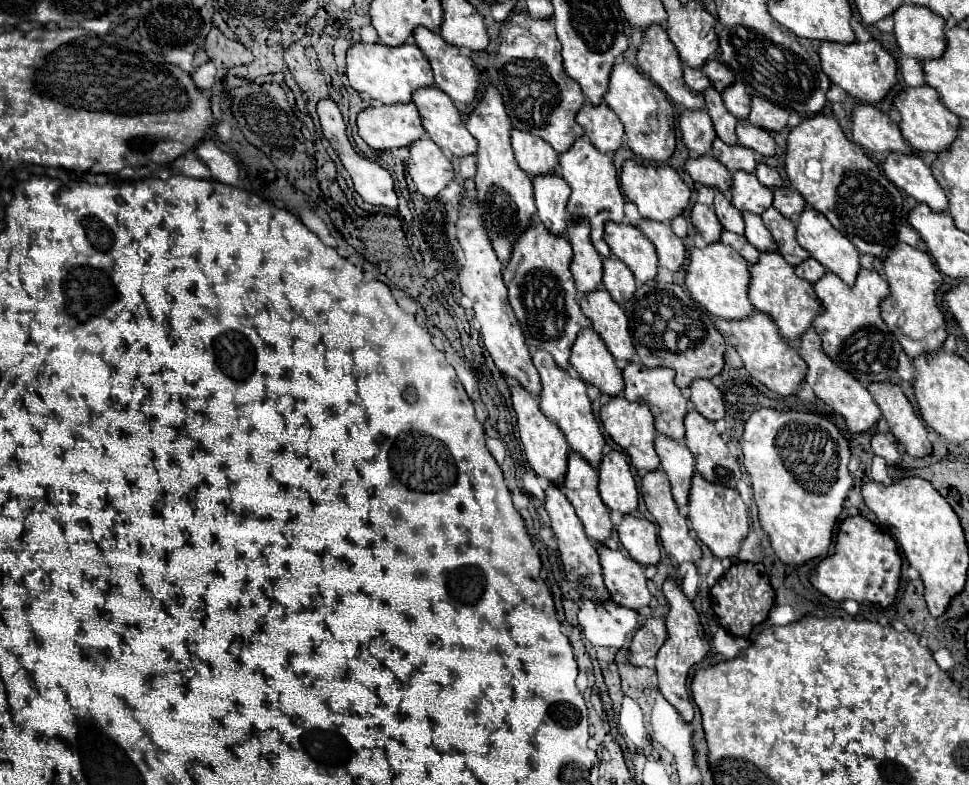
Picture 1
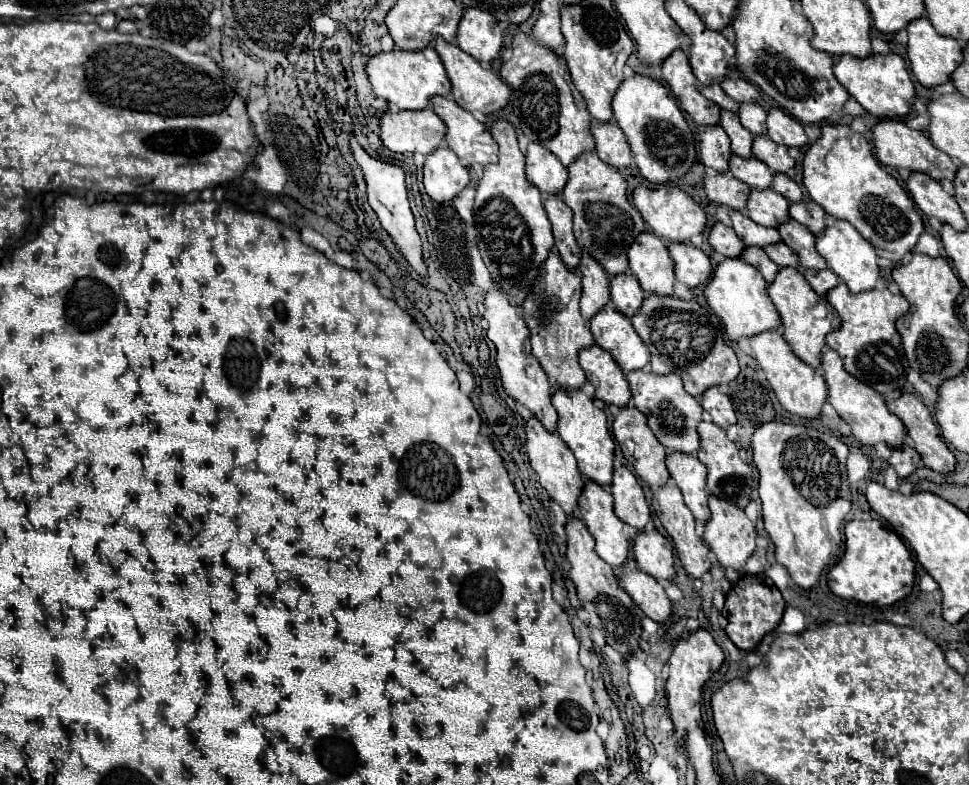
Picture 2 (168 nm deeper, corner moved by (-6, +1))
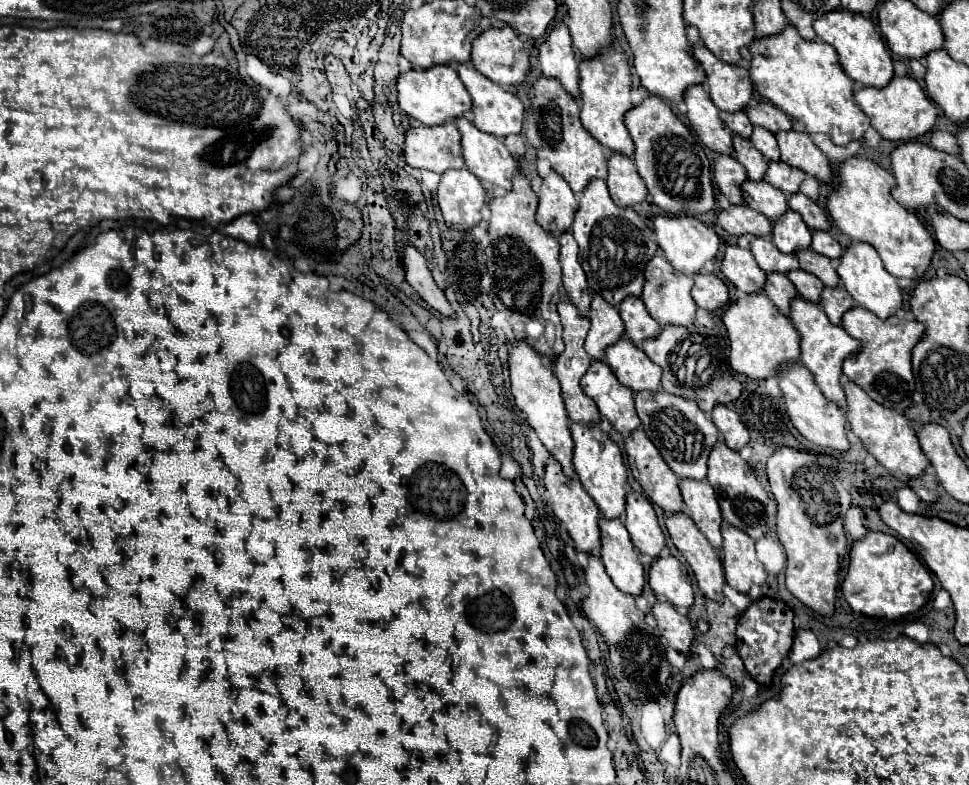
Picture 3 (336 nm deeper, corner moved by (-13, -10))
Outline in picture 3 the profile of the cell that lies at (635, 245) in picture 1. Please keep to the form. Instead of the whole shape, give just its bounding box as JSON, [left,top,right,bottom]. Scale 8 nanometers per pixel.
[642,254,696,328]

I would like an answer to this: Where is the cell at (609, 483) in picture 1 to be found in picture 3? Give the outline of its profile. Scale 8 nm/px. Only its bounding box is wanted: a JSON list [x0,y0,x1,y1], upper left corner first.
[624,492,666,560]

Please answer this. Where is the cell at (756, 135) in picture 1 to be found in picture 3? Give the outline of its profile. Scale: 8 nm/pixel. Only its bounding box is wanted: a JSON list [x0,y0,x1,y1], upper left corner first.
[764,162,806,196]

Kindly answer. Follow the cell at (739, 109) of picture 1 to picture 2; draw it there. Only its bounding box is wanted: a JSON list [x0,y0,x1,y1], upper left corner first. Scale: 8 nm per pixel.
[739,103,767,135]

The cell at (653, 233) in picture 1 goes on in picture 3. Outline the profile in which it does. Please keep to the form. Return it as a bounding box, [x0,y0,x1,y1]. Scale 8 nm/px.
[692,274,730,312]

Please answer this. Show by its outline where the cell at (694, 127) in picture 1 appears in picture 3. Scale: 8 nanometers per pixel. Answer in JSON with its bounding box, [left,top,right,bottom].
[714,156,746,204]

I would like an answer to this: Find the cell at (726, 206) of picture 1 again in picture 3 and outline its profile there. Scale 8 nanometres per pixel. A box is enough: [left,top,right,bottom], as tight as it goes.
[750,238,798,274]

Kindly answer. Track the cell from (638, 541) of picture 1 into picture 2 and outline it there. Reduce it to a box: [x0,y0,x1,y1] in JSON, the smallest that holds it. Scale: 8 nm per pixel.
[633,527,675,581]

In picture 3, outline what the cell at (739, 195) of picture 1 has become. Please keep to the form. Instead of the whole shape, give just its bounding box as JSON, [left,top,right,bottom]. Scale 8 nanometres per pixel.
[772,210,812,254]

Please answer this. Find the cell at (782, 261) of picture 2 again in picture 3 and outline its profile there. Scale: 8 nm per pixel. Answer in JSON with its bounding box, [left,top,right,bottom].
[788,270,824,304]

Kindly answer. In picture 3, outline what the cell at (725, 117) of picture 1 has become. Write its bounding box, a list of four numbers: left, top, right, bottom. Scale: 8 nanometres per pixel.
[734,136,768,180]

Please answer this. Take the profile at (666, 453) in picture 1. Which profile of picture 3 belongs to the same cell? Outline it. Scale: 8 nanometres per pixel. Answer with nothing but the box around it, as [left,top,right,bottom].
[680,480,722,548]

